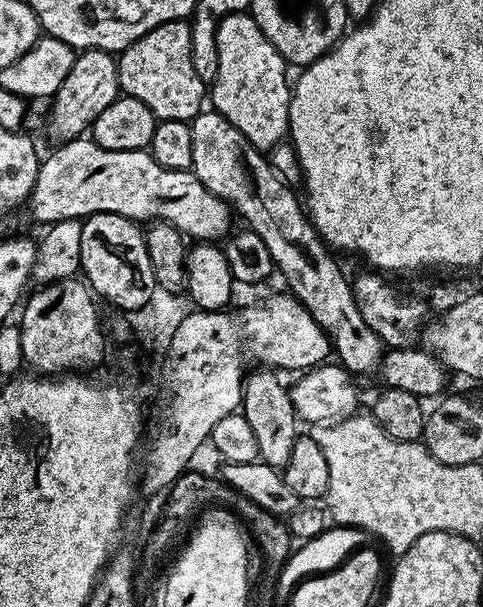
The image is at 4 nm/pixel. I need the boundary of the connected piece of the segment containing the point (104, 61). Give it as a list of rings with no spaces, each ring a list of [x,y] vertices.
[[[85,50],[76,53],[73,68],[69,68],[69,76],[65,76],[65,84],[57,88],[55,97],[49,102],[51,111],[47,114],[47,138],[51,141],[50,145],[63,146],[69,140],[84,137],[97,120],[97,116],[101,116],[101,112],[105,112],[105,108],[109,108],[109,104],[113,104],[113,100],[120,97],[120,94],[119,63],[114,53],[106,50]]]

